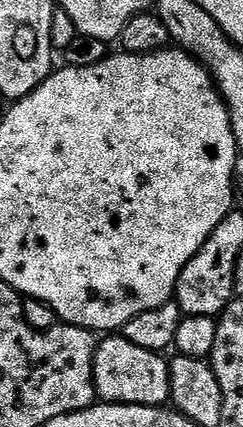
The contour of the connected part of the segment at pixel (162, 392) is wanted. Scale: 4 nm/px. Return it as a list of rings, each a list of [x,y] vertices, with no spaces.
[[[109,334],[97,345],[93,359],[93,384],[97,395],[106,404],[134,404],[160,408],[171,400],[169,366],[160,352],[143,350],[135,342],[127,342],[124,334]]]

